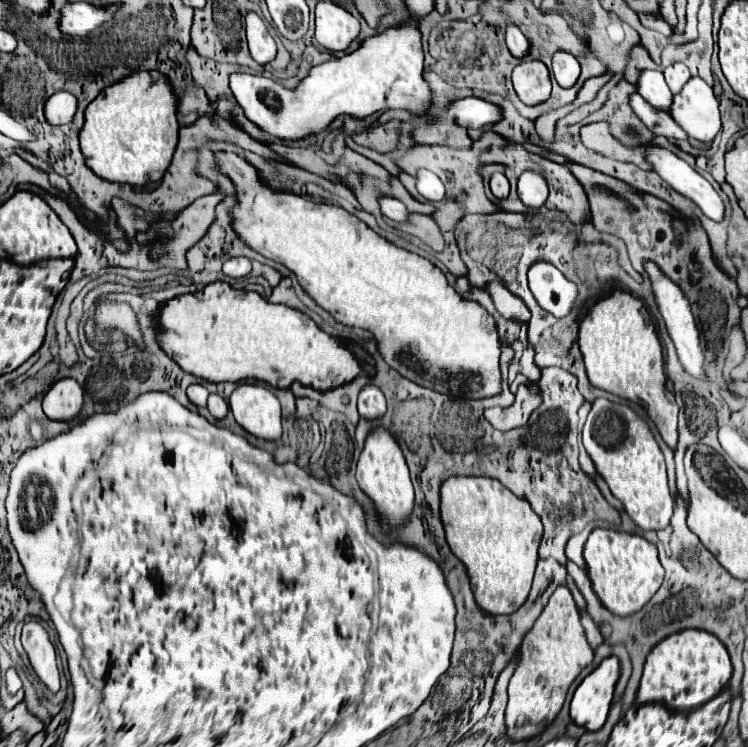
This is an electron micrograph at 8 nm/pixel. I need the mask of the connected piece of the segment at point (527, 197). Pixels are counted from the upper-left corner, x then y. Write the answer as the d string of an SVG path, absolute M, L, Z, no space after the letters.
M524 171L518 177L518 197L526 207L540 209L548 197L546 179L534 171Z

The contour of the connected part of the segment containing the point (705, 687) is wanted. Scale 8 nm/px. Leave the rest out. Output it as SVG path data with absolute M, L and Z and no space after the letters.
M686 629L662 639L646 657L636 703L662 703L672 711L690 711L716 697L730 681L732 663L720 639L708 631Z

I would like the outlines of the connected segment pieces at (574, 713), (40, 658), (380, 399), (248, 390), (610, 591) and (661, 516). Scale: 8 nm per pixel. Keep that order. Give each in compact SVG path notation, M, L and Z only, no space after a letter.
M608 657L588 677L584 677L570 703L570 717L576 725L588 731L598 731L604 725L618 675L618 659Z
M36 621L26 623L22 629L22 647L28 653L38 679L48 687L50 693L56 693L60 689L60 675L56 667L56 651L46 629Z
M372 383L362 387L362 391L358 395L358 411L360 411L360 417L366 417L366 419L382 417L386 411L384 393Z
M242 383L230 395L228 403L234 419L248 433L262 439L278 439L282 435L280 403L268 387Z
M594 529L586 541L584 559L596 595L614 615L632 615L640 611L660 589L664 579L664 569L660 565L656 547L640 535L612 529Z
M596 399L584 425L584 447L612 495L624 503L626 513L638 527L654 531L668 527L674 499L668 489L664 455L644 419L640 419L628 405Z

